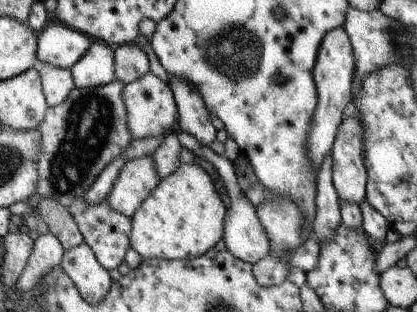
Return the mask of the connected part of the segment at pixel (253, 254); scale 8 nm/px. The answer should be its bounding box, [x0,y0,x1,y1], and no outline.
[176,132,270,265]

